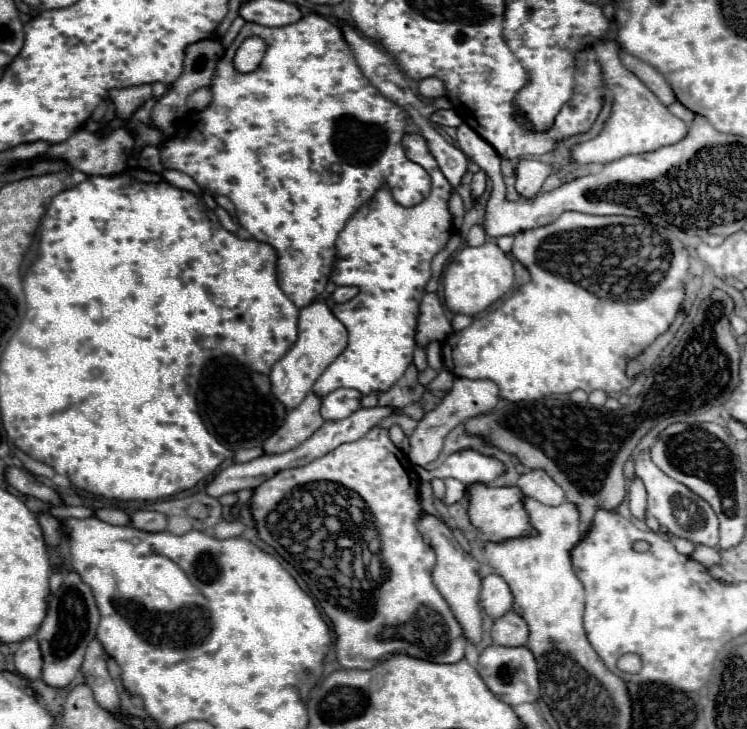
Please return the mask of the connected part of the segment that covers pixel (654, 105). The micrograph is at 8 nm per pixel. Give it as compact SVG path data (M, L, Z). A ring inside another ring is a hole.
M599 40L595 44L595 54L597 54L597 62L601 66L603 72L603 80L607 82L607 88L613 90L613 106L611 106L611 116L609 120L603 124L601 132L581 144L575 144L571 148L571 160L585 166L585 164L607 164L613 162L617 158L629 156L629 154L645 154L645 152L653 152L661 146L669 146L669 144L677 144L679 140L683 140L687 136L689 126L679 120L677 116L673 116L667 106L663 106L659 102L659 98L633 74L629 72L621 60L619 60L619 46L615 40Z

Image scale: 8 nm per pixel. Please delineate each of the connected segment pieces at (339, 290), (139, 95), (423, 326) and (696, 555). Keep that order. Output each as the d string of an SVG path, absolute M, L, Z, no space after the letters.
M337 286L335 292L333 292L333 300L335 300L335 302L347 302L347 300L351 300L355 294L357 294L357 288L355 288L355 286Z
M143 84L143 86L131 86L131 88L117 88L117 90L111 90L109 96L117 106L117 116L121 120L127 120L143 106L145 100L151 98L151 86Z
M427 292L421 300L421 316L417 324L417 346L427 346L433 340L445 340L453 332L451 322L445 318L443 306L435 292Z
M695 544L695 550L693 550L691 558L701 562L705 568L711 568L713 564L719 564L719 552L715 548L703 546L703 544Z

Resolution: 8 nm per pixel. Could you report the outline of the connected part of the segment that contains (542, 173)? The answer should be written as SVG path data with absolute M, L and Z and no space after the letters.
M537 160L519 162L517 170L517 192L525 198L533 198L541 192L541 186L549 174L553 174L553 166Z

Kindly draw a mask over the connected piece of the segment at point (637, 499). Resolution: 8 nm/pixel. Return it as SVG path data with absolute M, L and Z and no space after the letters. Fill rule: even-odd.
M635 478L629 486L629 506L635 518L643 520L645 518L645 506L647 506L647 492L645 486L639 478Z

